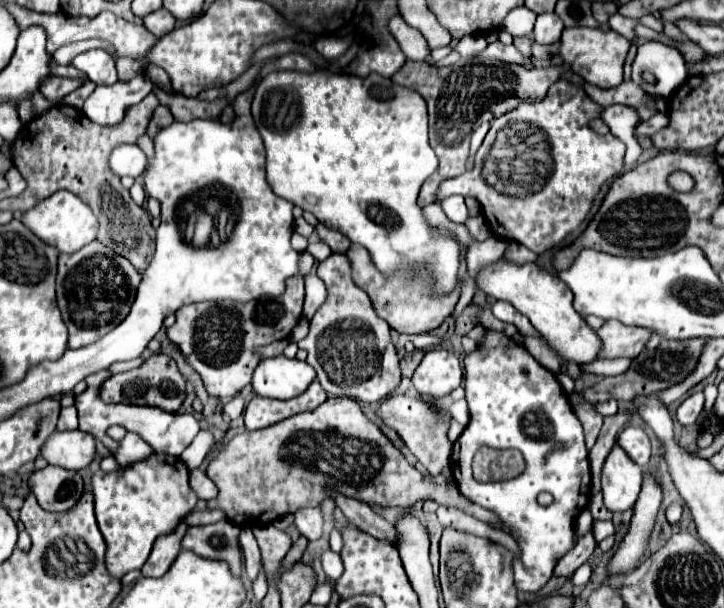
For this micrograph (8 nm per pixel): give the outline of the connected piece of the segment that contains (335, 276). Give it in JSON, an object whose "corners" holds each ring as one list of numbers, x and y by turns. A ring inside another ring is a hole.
{"corners":[[333,253,321,261,317,275,327,287,327,299,313,315,309,335,297,343,309,353,307,363,317,371,317,381,329,395,345,395,365,403,389,397,401,383,401,369,387,321,377,317,369,295,353,285,345,255]]}

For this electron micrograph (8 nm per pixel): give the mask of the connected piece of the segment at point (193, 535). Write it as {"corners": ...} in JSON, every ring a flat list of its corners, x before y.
{"corners":[[223,519,213,525,189,527,181,547,189,549,207,559,223,559,229,563,235,575,241,575,241,549,239,549,239,527]]}

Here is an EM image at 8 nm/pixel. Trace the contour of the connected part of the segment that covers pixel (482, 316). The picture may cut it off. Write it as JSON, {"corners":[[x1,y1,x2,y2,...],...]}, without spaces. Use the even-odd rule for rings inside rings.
{"corners":[[489,309,479,311,479,323,481,323,483,327,487,327,487,329,495,329,495,331,505,331,505,327,507,327,507,323,495,319,493,313,491,313]]}

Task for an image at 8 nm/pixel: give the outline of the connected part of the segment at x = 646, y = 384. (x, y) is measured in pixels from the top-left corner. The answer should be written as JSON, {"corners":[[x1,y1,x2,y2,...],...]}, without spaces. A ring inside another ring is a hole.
{"corners":[[703,337,685,339,685,341,669,341,669,339,667,341,661,341,661,345,655,351,643,351,631,363,631,367,625,373,615,375,615,377,603,377,593,387,583,389,579,393,583,397,583,403,581,405,573,405,573,407,575,407,575,413,579,415,581,425,583,425,587,449,591,449,595,445,597,435,601,431,601,423,603,423,603,415,595,409,597,403,609,401,609,399,627,399,627,401,631,401,637,395,653,395,653,393,659,393,663,389,669,389,669,387,681,383,697,367,697,361,699,361,699,357,703,353,705,343,707,343,707,339,703,339]]}

